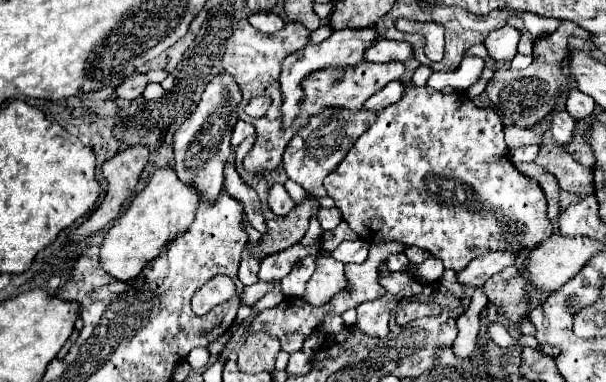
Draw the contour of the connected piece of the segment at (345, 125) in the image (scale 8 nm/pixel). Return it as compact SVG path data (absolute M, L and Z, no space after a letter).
M323 109L321 115L311 117L307 127L303 127L289 143L283 155L283 169L287 177L299 183L305 191L315 197L325 197L323 179L337 169L337 165L345 159L353 143L373 125L377 113L373 111L349 111L349 109Z

